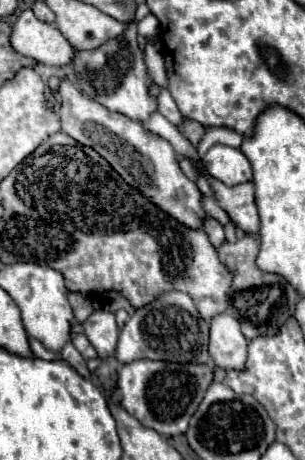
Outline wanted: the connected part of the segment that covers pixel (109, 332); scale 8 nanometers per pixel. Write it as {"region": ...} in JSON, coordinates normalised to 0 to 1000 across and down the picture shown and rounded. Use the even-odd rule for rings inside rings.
{"region":[[[308,676],[269,707],[275,707],[275,728],[308,750],[321,772],[334,780],[361,776],[387,741],[387,711],[374,685],[354,676]]]}

